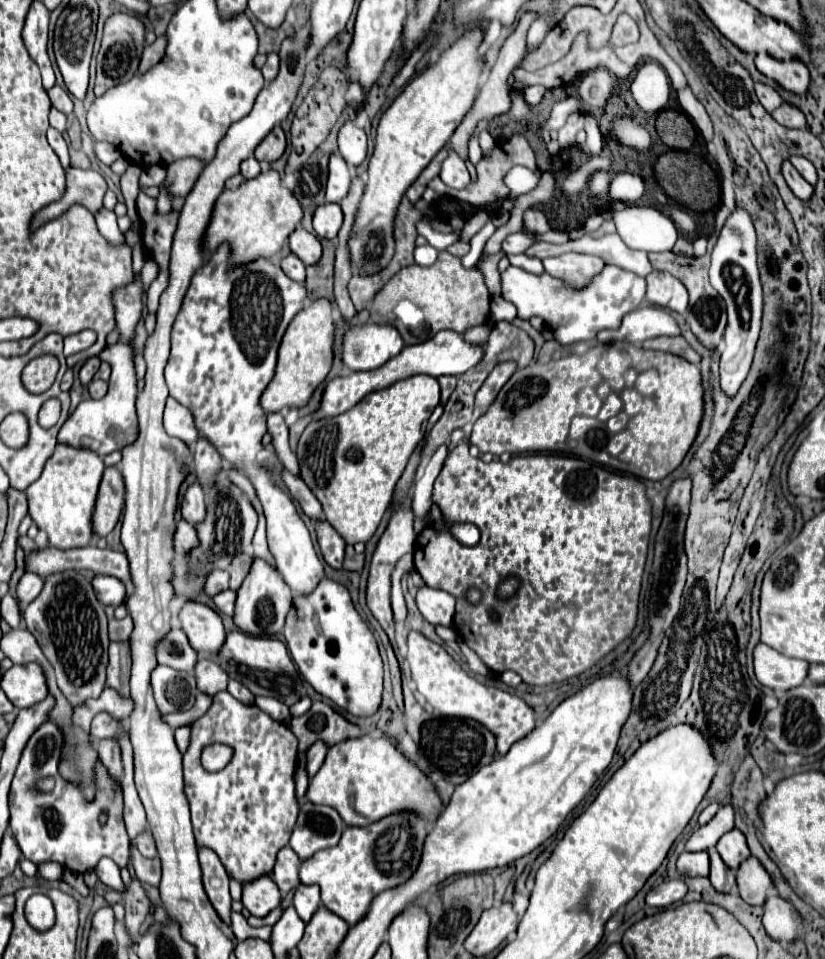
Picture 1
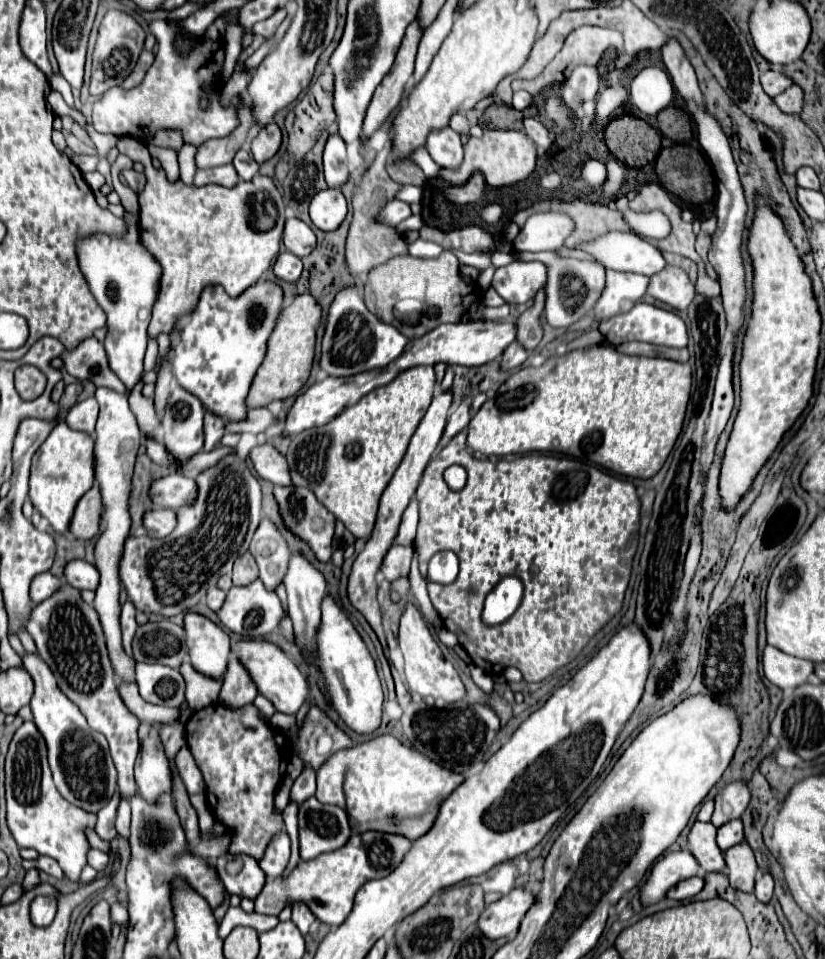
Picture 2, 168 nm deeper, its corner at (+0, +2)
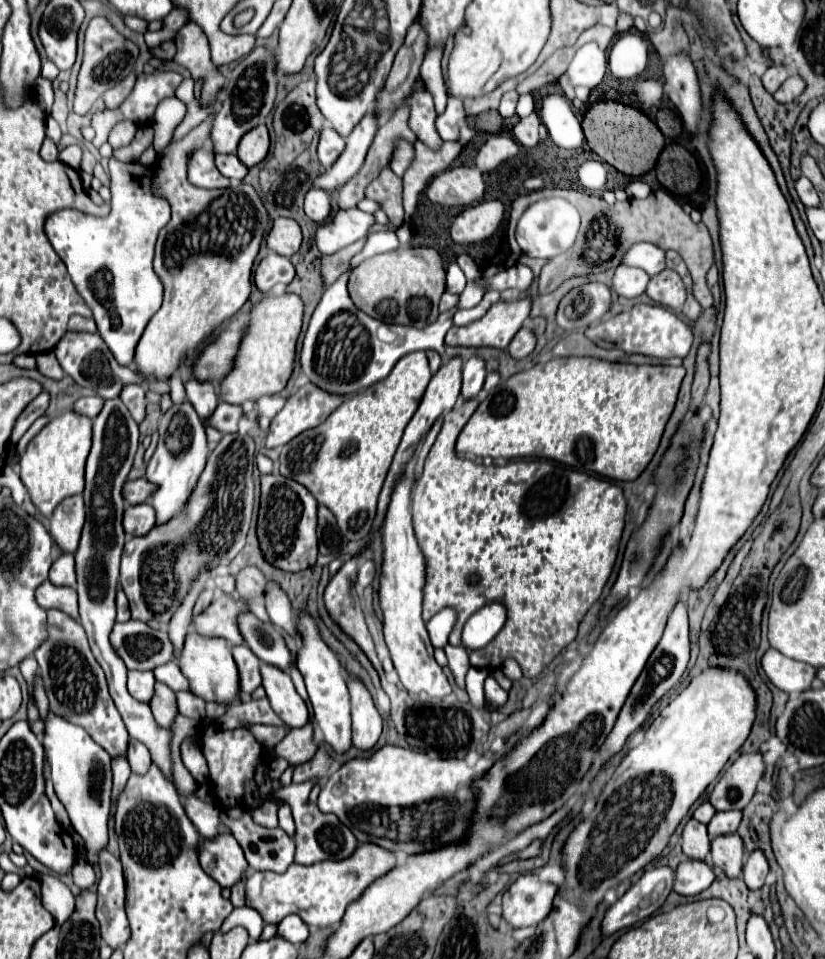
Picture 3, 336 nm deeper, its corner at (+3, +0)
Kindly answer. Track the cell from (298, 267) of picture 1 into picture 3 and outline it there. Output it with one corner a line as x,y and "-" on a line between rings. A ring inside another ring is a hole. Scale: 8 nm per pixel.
269,253
265,259
259,261
253,283
261,293
267,293
277,283
291,283
295,277
295,269
287,257
281,257
277,253

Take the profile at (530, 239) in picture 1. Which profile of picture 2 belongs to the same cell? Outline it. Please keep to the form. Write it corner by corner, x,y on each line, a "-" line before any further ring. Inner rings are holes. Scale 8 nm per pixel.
564,213
532,215
514,239
518,251
558,251
564,239
572,233
574,223

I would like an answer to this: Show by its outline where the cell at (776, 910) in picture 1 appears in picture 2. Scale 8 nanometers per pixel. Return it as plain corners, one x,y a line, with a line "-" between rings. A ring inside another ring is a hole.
764,873
764,877
760,877
760,879
756,881
754,895
756,895
762,903
770,903
770,901
772,901
772,895
774,895
774,881
772,881
770,873

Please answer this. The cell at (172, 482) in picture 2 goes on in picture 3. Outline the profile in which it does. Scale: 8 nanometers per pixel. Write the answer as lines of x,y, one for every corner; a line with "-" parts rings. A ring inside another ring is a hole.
135,479
135,481
127,481
127,487
123,487
123,497
127,499
127,505
147,503
153,491
155,487
147,479

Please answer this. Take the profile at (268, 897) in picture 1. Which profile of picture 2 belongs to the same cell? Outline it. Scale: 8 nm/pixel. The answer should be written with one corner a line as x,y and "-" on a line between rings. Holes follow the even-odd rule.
224,855
218,857
218,861
216,861
218,875
222,877
222,883
224,883
224,887
226,887
226,891
230,895
238,895
238,897
246,897
246,899
254,901
258,897
258,893
262,893
262,889
266,885
266,875
256,865
258,861
254,861
252,857
240,855
240,861
242,861
240,873
232,875
224,867

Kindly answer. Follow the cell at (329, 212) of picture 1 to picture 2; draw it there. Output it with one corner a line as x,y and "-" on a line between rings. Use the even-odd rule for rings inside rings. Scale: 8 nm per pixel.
326,189
310,201
310,219
322,231
334,231
346,217
346,199
340,189

